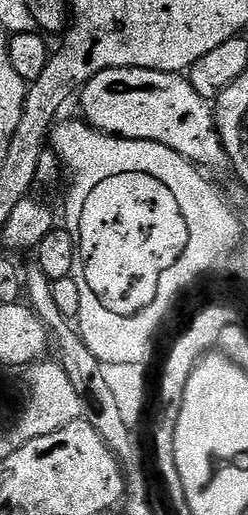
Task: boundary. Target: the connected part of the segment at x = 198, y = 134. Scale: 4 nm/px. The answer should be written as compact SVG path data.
M108 69L95 75L85 84L79 94L80 101L80 116L101 133L171 147L171 151L183 155L183 159L192 161L194 165L205 171L226 168L229 165L229 156L225 154L217 130L214 106L202 99L199 91L195 91L195 87L191 87L188 76L180 73L160 73L150 69Z

